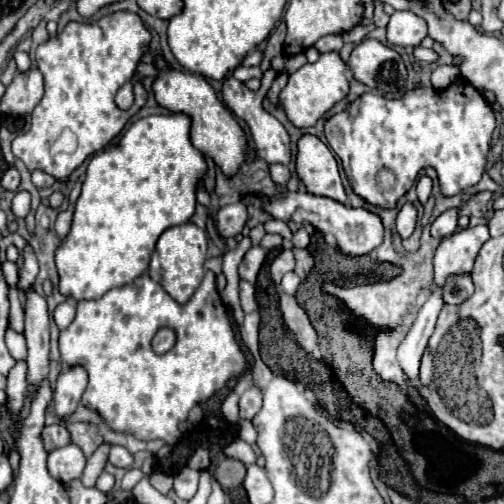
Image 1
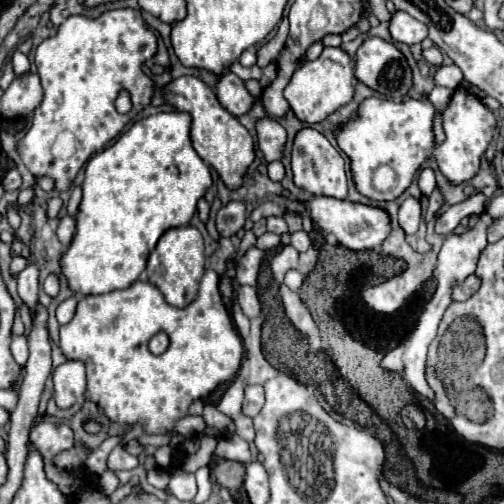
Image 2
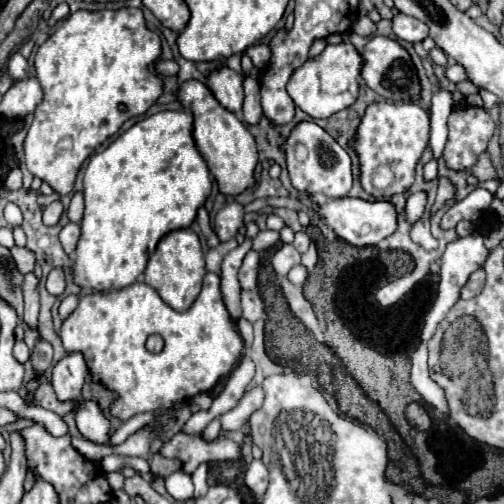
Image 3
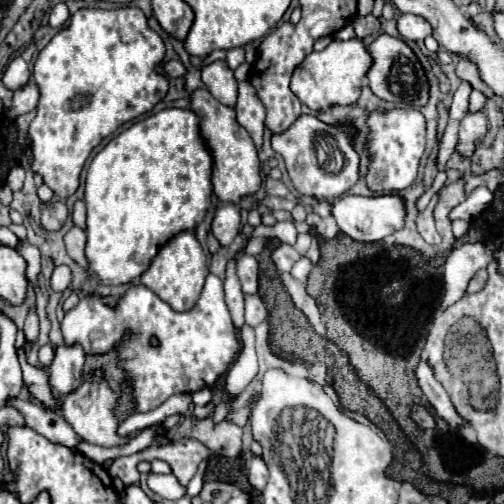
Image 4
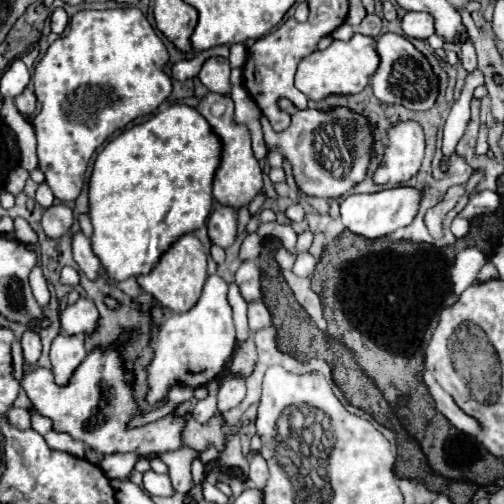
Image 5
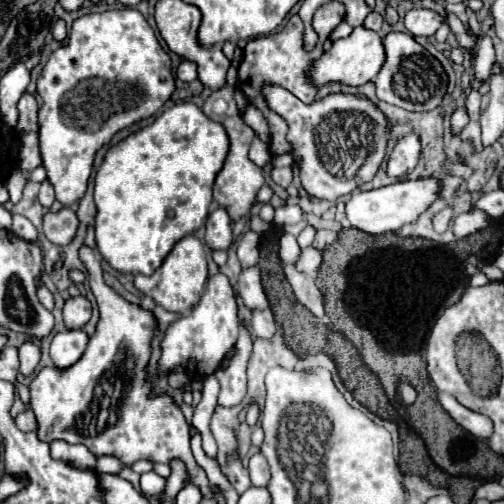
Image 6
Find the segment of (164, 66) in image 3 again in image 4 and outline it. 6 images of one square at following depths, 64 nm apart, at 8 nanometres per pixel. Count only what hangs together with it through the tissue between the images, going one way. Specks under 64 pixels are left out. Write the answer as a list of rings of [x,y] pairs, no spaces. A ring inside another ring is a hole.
[[[180,60],[164,62],[163,69],[169,78],[182,78],[182,76],[184,76],[184,72],[186,72],[186,68],[182,66],[182,62],[180,62]],[[176,66],[178,66],[178,68],[176,68]]]

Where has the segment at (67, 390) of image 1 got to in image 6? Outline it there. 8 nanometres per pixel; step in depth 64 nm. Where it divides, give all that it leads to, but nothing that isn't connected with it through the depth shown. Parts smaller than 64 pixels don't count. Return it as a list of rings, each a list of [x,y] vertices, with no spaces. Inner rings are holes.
[[[64,330],[54,336],[50,344],[50,358],[56,368],[64,370],[76,364],[80,356],[84,354],[88,344],[88,336],[84,330]]]

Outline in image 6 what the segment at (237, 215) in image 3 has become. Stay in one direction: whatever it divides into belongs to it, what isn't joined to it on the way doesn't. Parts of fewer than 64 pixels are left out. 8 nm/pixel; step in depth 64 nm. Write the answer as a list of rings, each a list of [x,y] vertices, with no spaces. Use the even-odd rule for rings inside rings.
[[[224,208],[210,212],[206,220],[206,242],[214,250],[228,250],[232,244],[232,220]]]

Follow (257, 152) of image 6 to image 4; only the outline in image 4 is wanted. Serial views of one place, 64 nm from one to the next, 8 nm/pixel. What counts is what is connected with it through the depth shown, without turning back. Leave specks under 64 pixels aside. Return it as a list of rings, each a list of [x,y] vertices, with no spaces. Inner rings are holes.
[[[250,80],[240,82],[238,88],[240,96],[238,96],[238,104],[236,104],[236,116],[238,116],[238,124],[244,126],[252,138],[256,148],[260,150],[262,146],[262,132],[264,132],[264,106],[260,102],[260,98],[256,96],[256,90],[252,88]]]

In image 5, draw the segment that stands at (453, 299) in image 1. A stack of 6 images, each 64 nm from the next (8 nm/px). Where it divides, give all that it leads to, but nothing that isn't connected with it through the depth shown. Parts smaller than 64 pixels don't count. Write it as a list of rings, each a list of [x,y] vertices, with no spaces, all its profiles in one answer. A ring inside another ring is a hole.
[[[488,262],[488,264],[478,272],[478,276],[476,276],[476,280],[474,280],[474,286],[482,284],[482,282],[488,282],[488,280],[492,280],[492,278],[496,278],[496,276],[498,276],[498,272],[496,272],[494,264]]]

